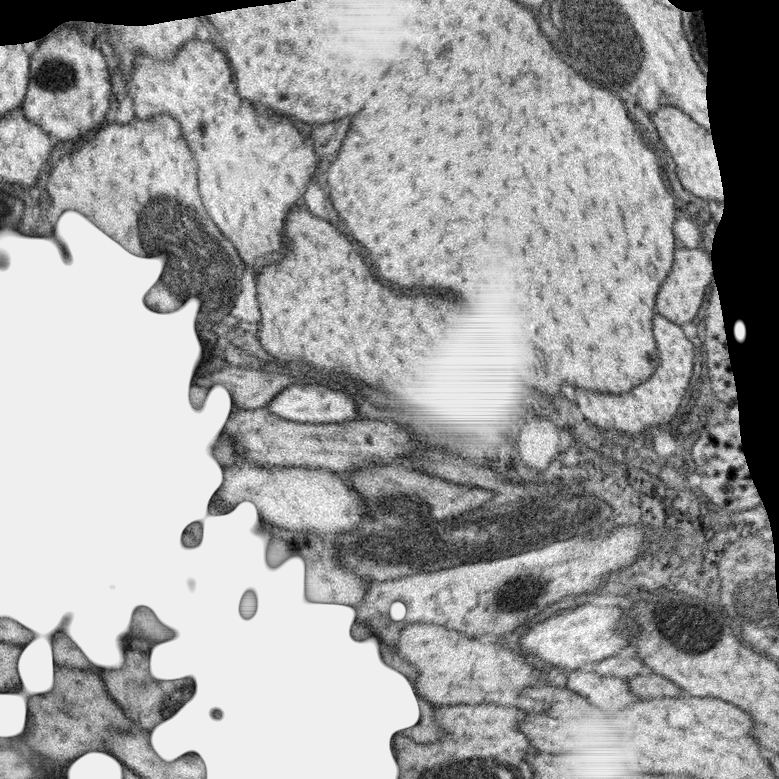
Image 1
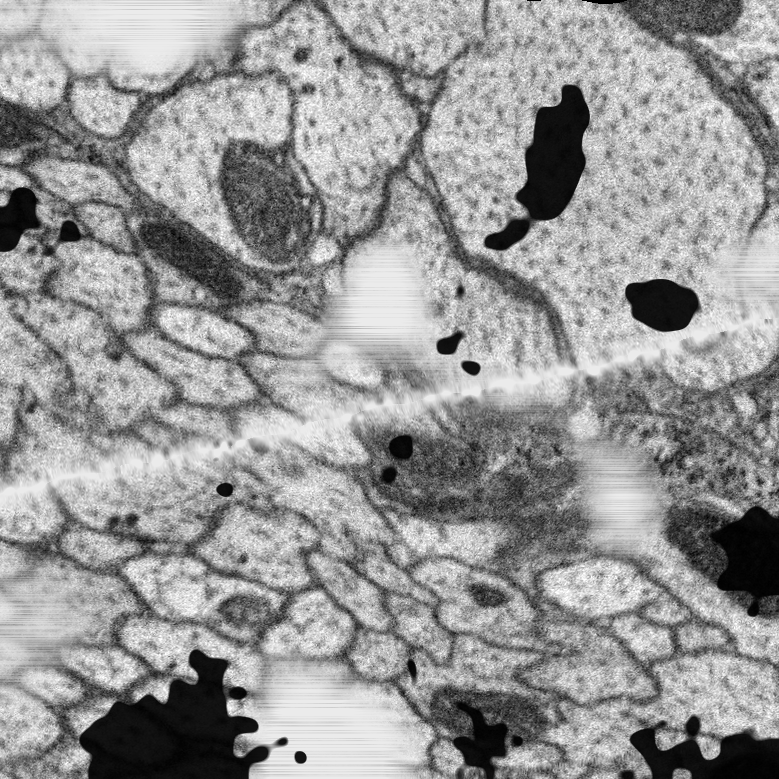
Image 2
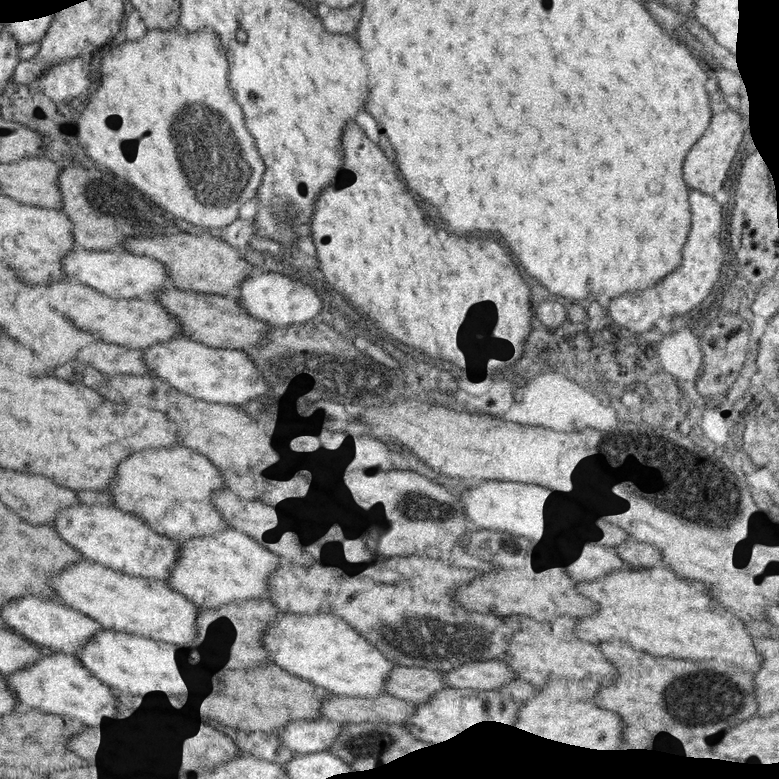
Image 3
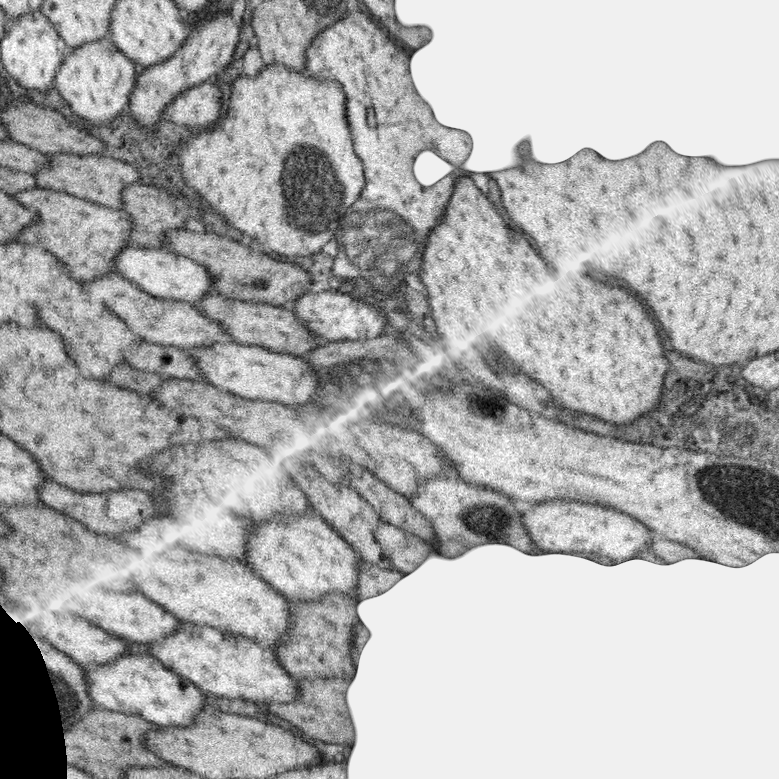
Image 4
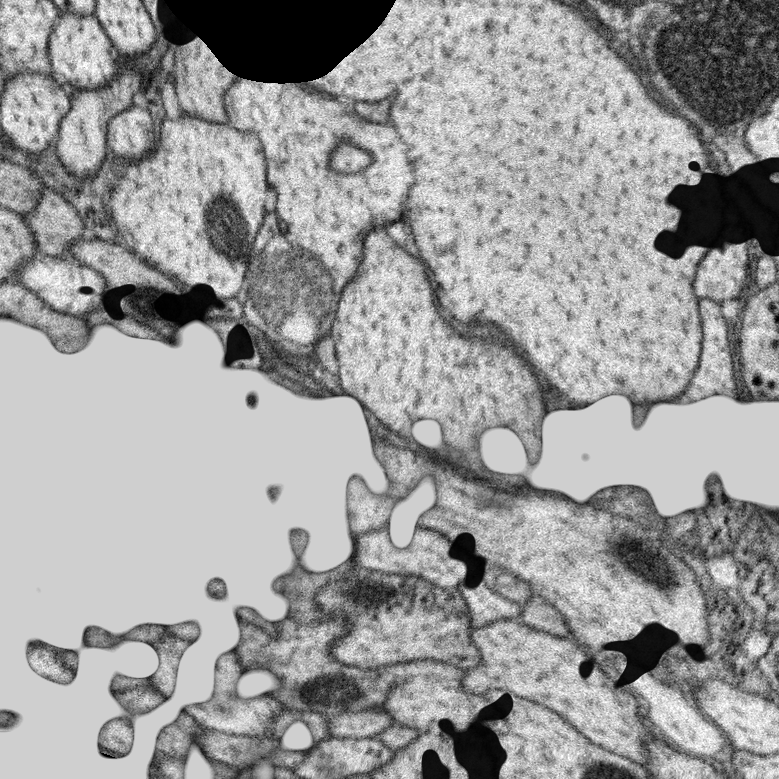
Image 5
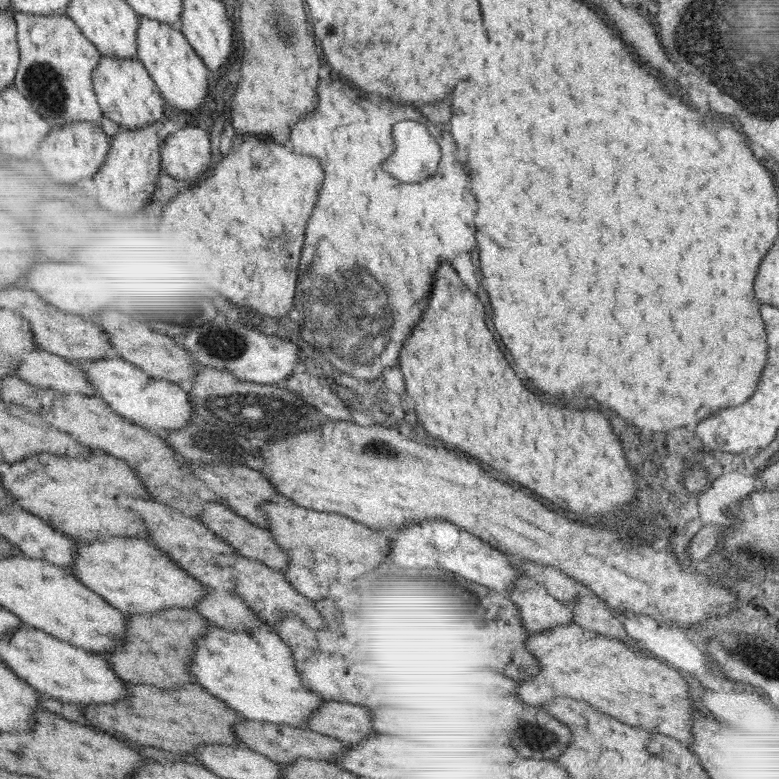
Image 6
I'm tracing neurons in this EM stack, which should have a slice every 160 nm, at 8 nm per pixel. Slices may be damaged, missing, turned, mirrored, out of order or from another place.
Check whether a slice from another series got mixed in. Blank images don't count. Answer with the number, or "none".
none

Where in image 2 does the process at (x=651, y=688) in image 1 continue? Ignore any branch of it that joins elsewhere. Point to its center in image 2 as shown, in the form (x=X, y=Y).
(x=696, y=635)

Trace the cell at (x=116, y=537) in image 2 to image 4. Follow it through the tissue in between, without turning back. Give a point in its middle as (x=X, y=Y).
(x=110, y=514)

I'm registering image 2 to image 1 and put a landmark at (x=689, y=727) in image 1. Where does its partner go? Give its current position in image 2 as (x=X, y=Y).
(x=760, y=698)

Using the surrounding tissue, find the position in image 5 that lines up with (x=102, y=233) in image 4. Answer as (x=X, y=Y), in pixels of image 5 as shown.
(x=36, y=250)

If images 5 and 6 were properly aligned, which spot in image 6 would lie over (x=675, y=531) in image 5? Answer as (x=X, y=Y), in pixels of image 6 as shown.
(x=726, y=526)

